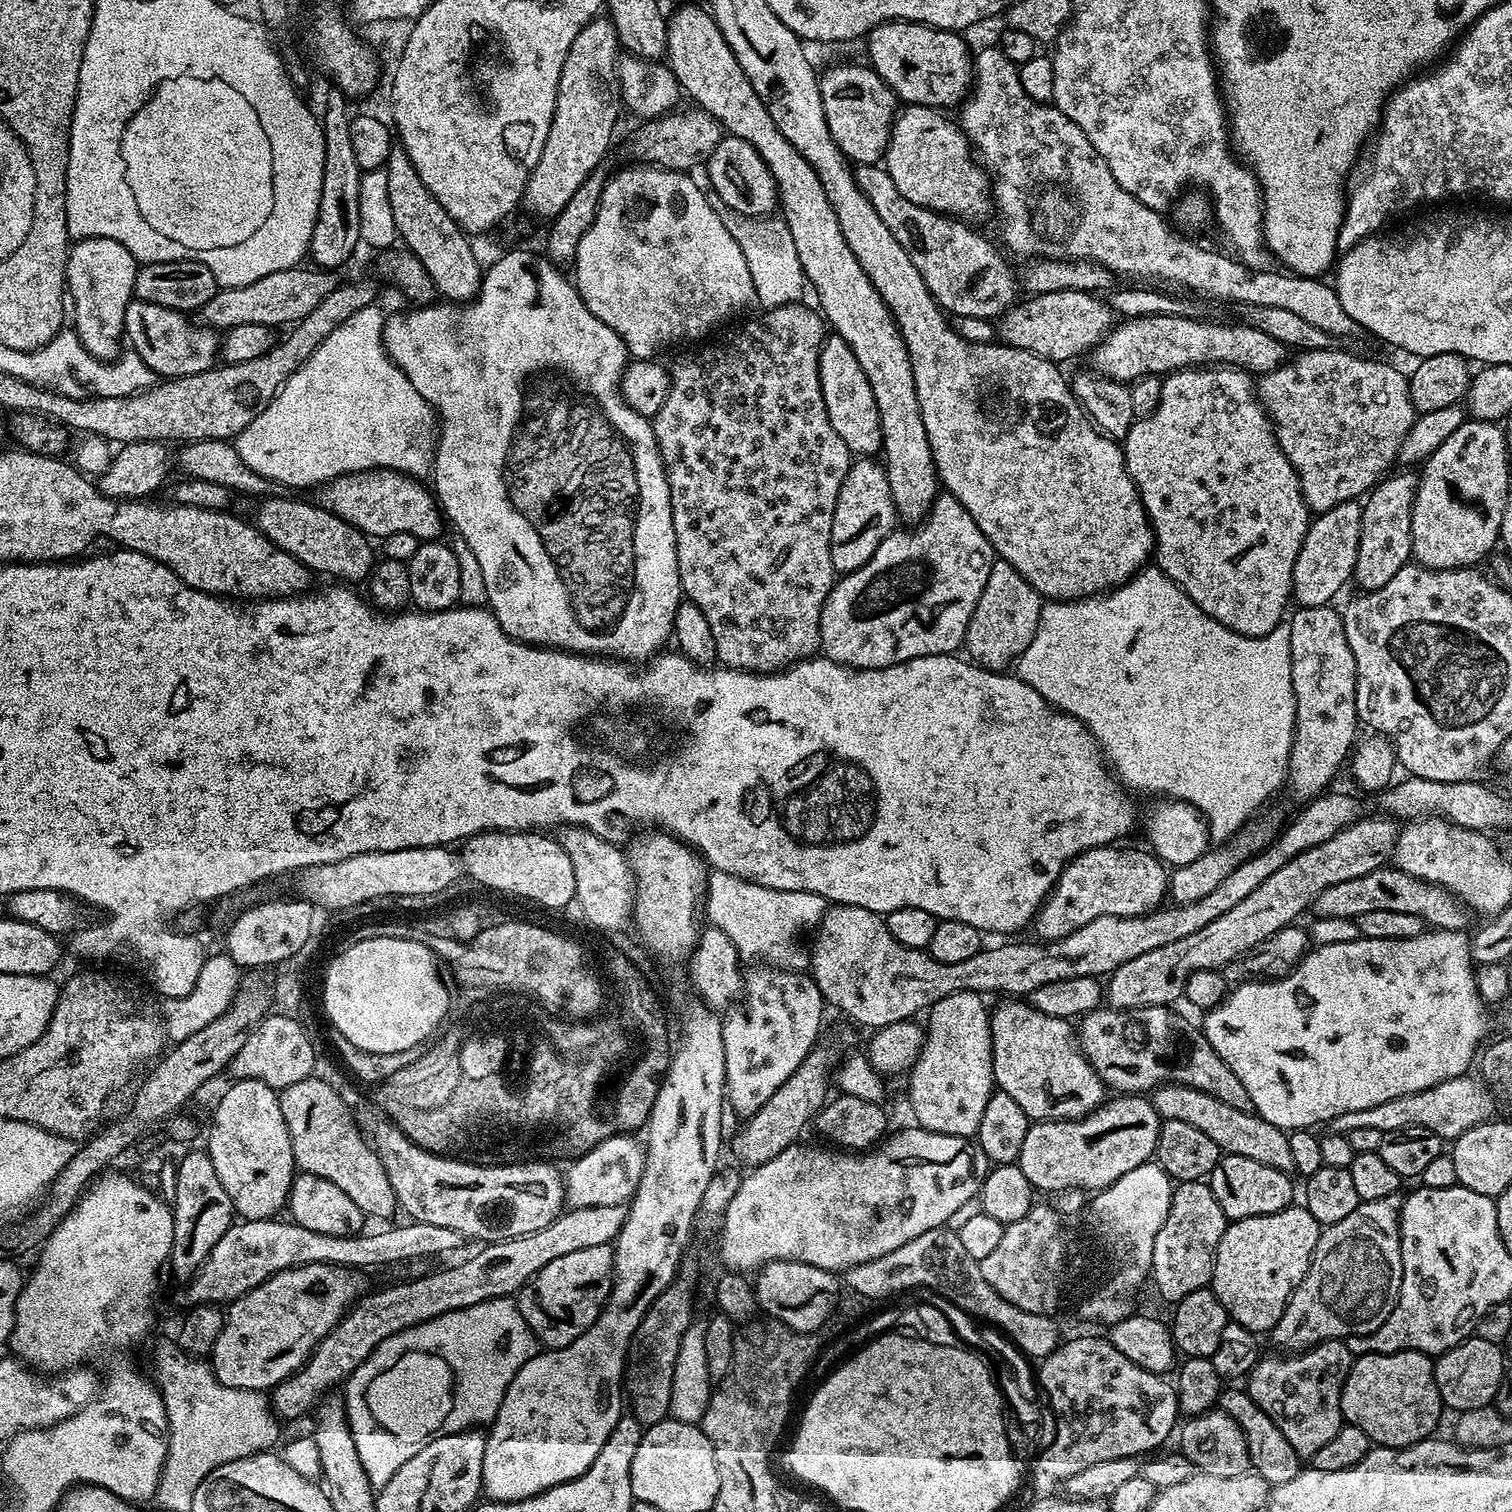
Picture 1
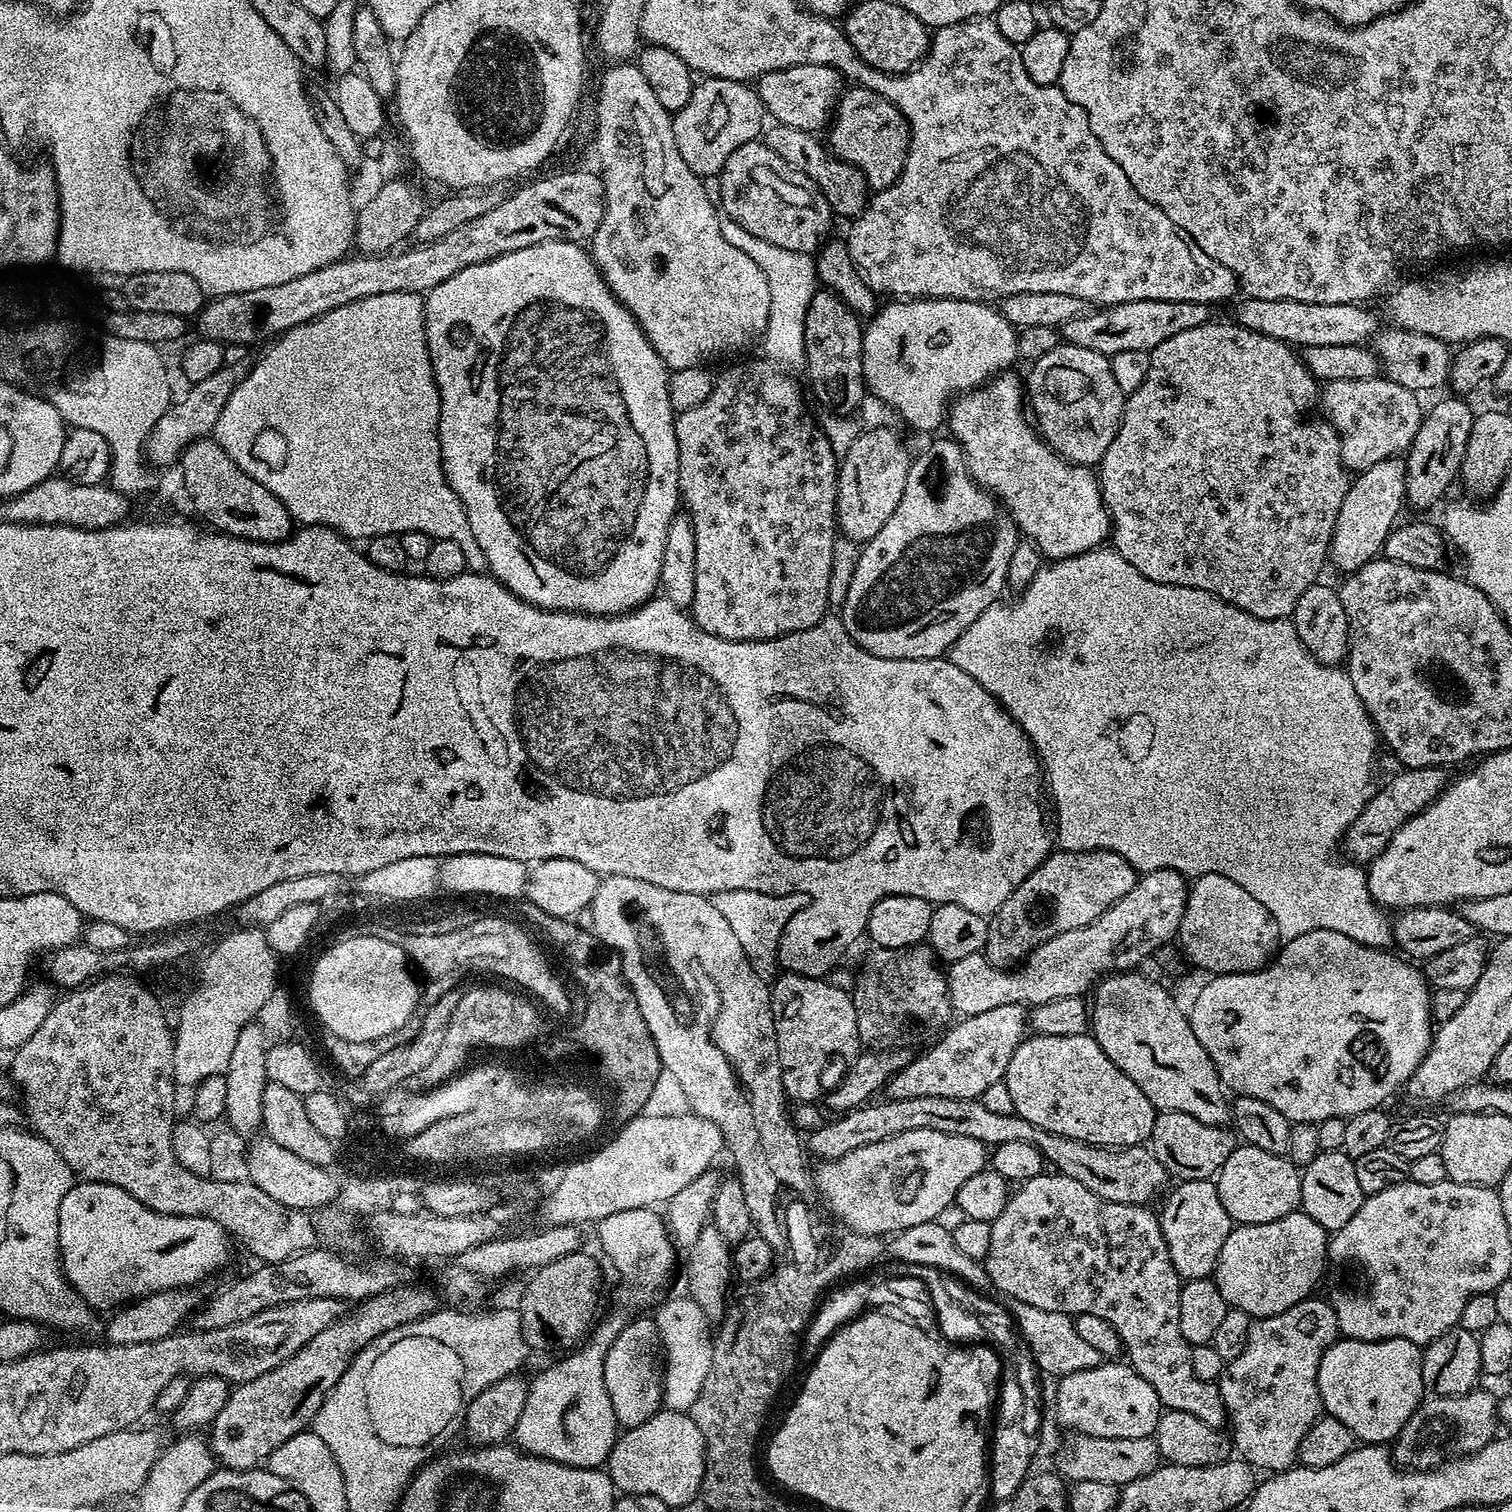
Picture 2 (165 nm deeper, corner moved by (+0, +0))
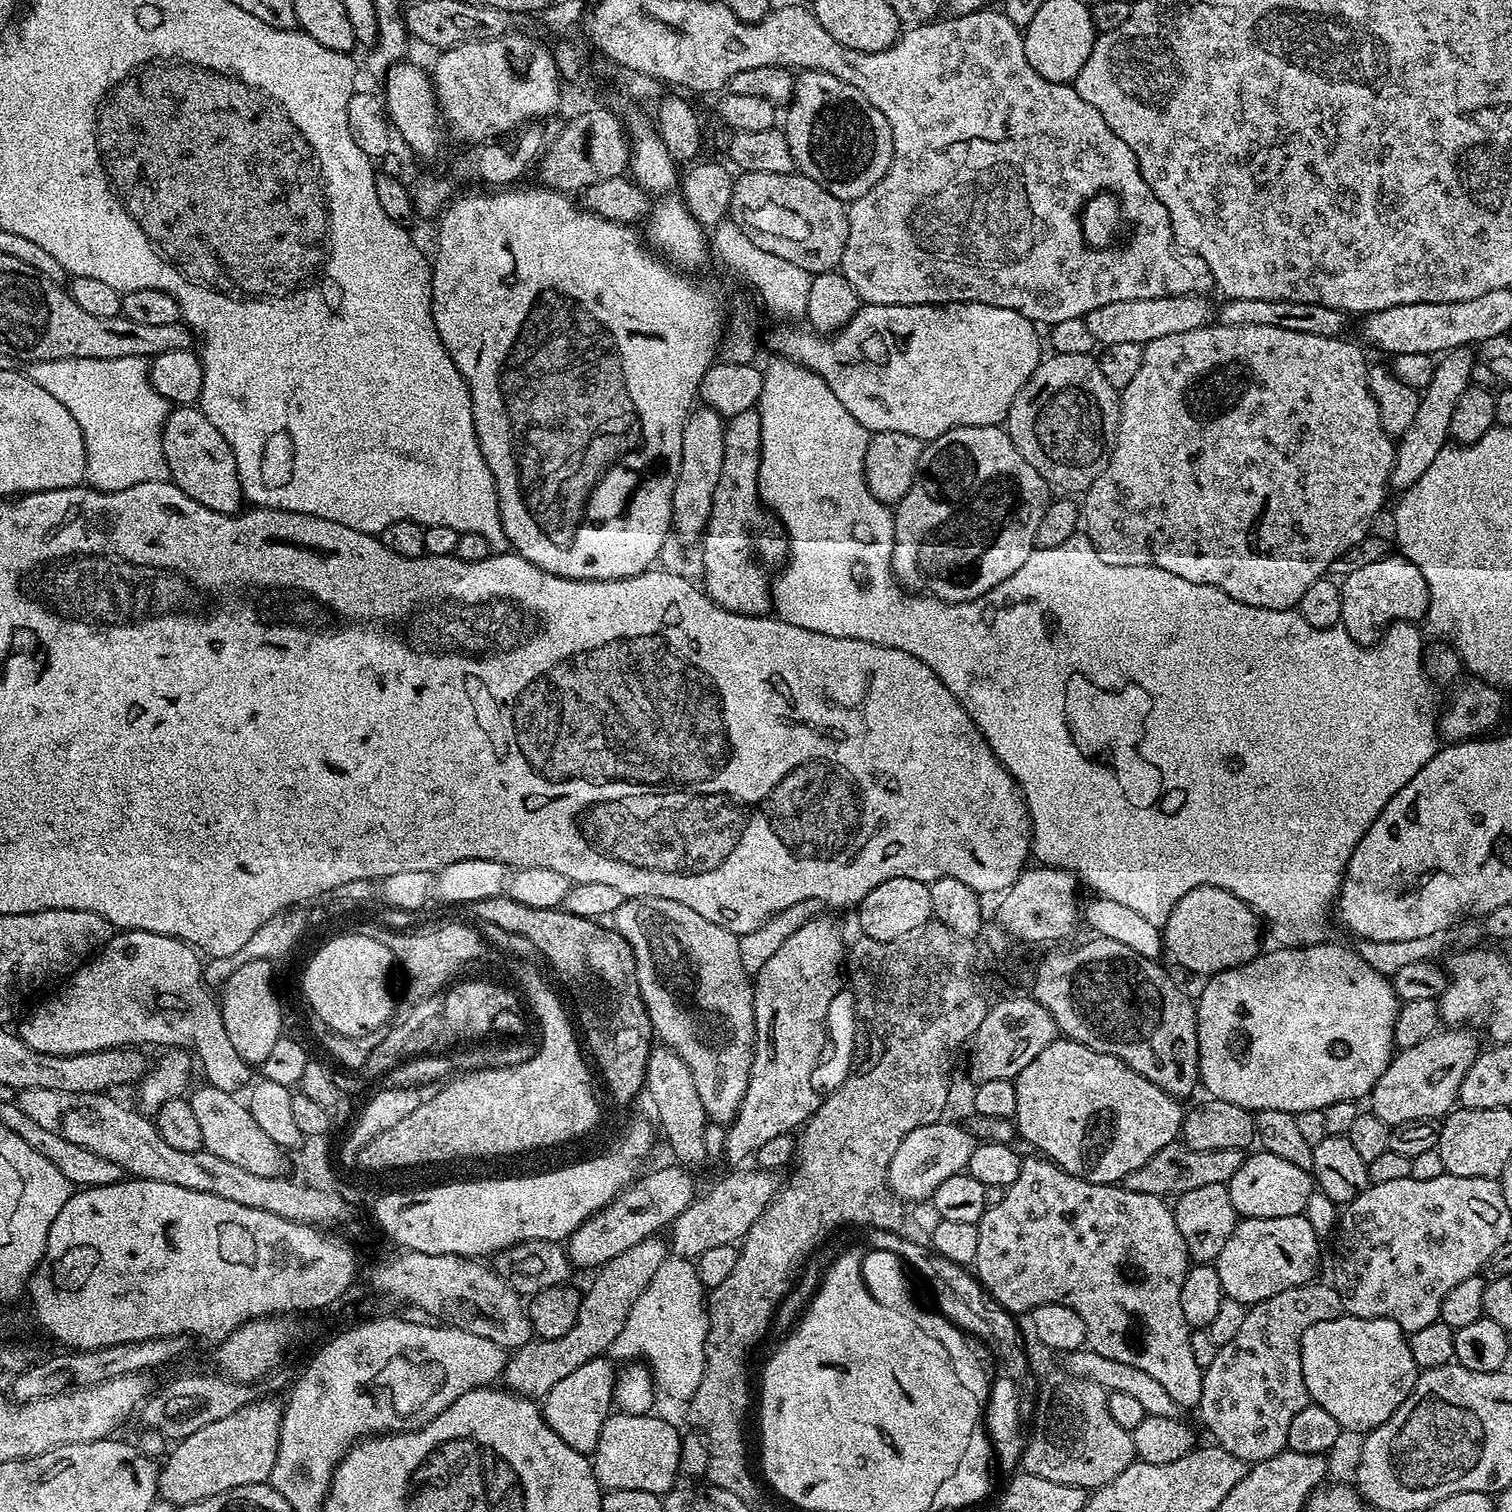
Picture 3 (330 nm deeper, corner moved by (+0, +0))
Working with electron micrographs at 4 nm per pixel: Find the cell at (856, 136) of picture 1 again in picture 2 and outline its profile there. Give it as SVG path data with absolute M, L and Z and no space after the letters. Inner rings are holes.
M790 66L789 68L779 68L773 72L762 74L754 84L755 92L760 96L765 113L775 123L794 126L798 130L813 134L819 133L819 128L822 127L821 129L823 129L829 123L830 117L836 111L836 105L840 103L840 98L845 88L845 77L840 75L838 69L830 66Z

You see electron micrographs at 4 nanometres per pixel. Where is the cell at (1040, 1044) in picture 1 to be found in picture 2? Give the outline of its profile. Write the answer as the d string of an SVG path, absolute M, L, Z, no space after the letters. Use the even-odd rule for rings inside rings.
M1091 1034L1029 1035L1014 1050L1003 1081L1010 1090L1010 1098L1014 1098L1016 1115L1026 1118L1026 1122L1034 1122L1034 1126L1042 1126L1047 1132L1084 1140L1099 1148L1135 1148L1151 1141L1157 1108L1134 1082L1130 1082L1130 1078L1126 1078L1126 1074L1122 1074L1122 1070L1118 1070L1118 1066L1114 1066L1114 1062L1110 1062L1110 1058L1106 1058L1102 1046L1098 1046L1096 1037Z

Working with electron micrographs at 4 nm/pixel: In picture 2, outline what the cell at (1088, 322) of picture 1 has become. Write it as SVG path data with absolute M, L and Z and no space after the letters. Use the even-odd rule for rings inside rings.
M1135 300L1085 311L1063 324L1062 336L1069 344L1101 352L1109 358L1122 350L1142 350L1151 353L1152 349L1162 346L1166 338L1174 338L1174 334L1182 334L1182 330L1194 330L1194 326L1209 323L1208 312L1209 305L1198 302Z

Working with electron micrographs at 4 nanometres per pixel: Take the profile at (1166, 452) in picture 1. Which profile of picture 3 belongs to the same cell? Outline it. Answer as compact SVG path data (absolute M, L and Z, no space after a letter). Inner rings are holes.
M1216 322L1207 328L1186 330L1182 334L1166 334L1166 338L1154 338L1154 342L1143 345L1142 366L1138 366L1138 374L1134 374L1130 386L1126 386L1119 393L1120 421L1116 431L1116 440L1112 444L1112 453L1108 456L1102 474L1094 478L1094 482L1082 496L1084 500L1082 501L1082 528L1088 541L1094 546L1098 558L1102 558L1102 562L1110 562L1110 566L1154 566L1158 570L1170 570L1170 574L1178 574L1178 578L1186 578L1186 582L1214 586L1246 606L1282 610L1283 612L1295 609L1300 603L1302 594L1306 594L1306 589L1328 572L1330 562L1334 562L1338 554L1346 554L1350 546L1362 542L1362 538L1366 538L1373 531L1372 523L1375 522L1376 515L1379 514L1388 492L1390 493L1392 468L1396 464L1396 444L1393 437L1389 436L1382 426L1376 400L1371 390L1368 389L1370 364L1364 361L1364 352L1358 345L1351 344L1350 341L1344 339L1340 336L1298 334L1298 330L1282 330L1278 326L1222 326Z

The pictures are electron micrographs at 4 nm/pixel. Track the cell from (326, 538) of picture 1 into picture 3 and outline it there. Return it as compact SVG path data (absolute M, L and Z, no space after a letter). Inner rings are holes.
M176 406L171 409L162 430L162 450L170 466L171 483L177 484L194 502L222 514L236 514L245 503L238 478L234 454L218 434L218 426L206 418L196 406Z

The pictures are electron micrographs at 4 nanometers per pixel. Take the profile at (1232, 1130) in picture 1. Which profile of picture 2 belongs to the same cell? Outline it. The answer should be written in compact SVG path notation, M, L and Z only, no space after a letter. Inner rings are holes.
M1134 970L1112 972L1097 983L1091 993L1092 1000L1090 996L1091 1035L1096 1037L1098 1046L1102 1046L1106 1058L1110 1058L1110 1062L1114 1062L1114 1066L1118 1066L1118 1070L1122 1070L1122 1074L1126 1074L1160 1112L1181 1112L1198 1118L1198 1122L1227 1125L1230 1100L1224 1097L1225 1085L1210 1054L1206 1054L1202 1042L1198 1042L1189 1013L1180 1009L1183 1008L1181 1001L1175 1000L1166 986L1138 973Z

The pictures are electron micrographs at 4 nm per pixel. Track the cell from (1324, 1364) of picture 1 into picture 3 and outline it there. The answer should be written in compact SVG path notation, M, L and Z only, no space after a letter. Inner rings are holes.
M1316 1283L1282 1290L1274 1298L1251 1305L1238 1335L1219 1345L1214 1362L1203 1369L1200 1420L1219 1447L1249 1465L1274 1458L1287 1449L1290 1422L1310 1402L1306 1378L1302 1378L1302 1334L1310 1326L1338 1318L1344 1312L1332 1285Z

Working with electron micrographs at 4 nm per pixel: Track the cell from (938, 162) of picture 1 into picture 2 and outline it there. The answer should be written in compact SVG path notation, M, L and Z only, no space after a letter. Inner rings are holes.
M849 87L836 105L827 132L826 144L832 155L845 164L853 164L868 181L869 189L889 188L904 173L910 145L908 120L889 100L878 96L874 90Z

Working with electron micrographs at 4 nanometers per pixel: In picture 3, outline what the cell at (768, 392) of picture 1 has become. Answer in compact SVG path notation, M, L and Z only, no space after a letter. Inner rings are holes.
M753 410L731 417L724 430L724 461L722 478L714 490L712 513L702 537L704 593L718 606L747 616L762 616L773 611L770 575L756 561L756 544L762 551L772 548L768 536L752 537L752 527L760 516L760 414Z

